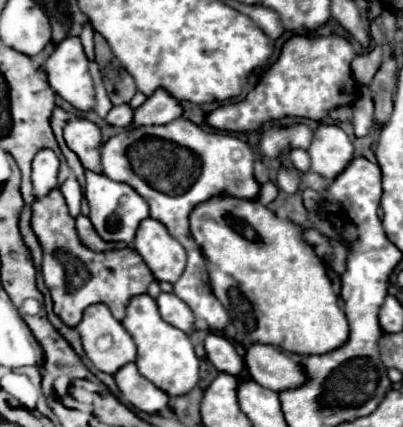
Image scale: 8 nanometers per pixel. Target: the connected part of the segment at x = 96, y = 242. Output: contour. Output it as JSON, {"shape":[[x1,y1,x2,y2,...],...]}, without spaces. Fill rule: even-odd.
{"shape":[[80,214,76,218,76,230,78,230,78,238,82,240,82,244,86,244,90,250,94,252,106,252,106,250,118,250,118,248,128,248,128,244,106,244,106,240,102,240,98,236,98,232,94,232,94,226,90,224,90,218]]}

